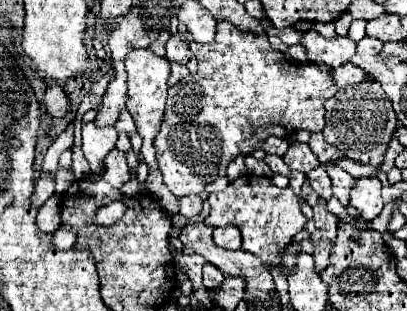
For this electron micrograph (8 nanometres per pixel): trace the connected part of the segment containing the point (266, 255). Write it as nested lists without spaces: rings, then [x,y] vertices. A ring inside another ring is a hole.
[[[245,174],[227,186],[227,190],[209,194],[211,214],[205,224],[237,226],[243,234],[241,250],[261,258],[265,266],[279,266],[281,252],[293,242],[293,236],[305,228],[307,218],[301,214],[299,196],[291,188],[277,188],[269,178]]]

